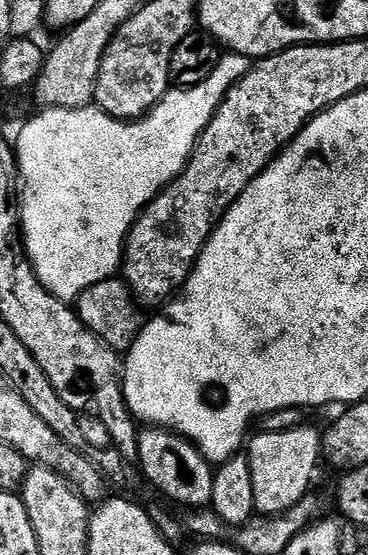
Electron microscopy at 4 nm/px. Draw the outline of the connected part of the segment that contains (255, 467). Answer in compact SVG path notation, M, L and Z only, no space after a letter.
M305 427L288 428L282 432L258 431L257 437L248 441L250 444L247 463L251 476L251 490L255 490L255 509L262 516L276 516L278 512L286 512L292 504L297 504L310 491L307 464L319 456L322 435L313 428Z

